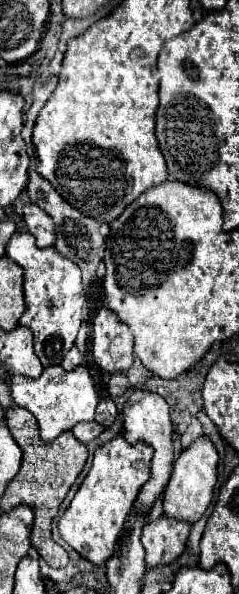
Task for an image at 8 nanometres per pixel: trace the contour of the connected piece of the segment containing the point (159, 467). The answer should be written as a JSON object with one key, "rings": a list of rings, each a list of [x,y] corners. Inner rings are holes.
{"rings":[[[129,388],[127,394],[125,394],[125,404],[123,404],[121,416],[123,416],[123,432],[125,432],[123,436],[127,438],[127,442],[135,444],[135,442],[143,440],[143,442],[147,442],[155,448],[155,456],[153,456],[153,462],[151,462],[151,478],[141,488],[141,492],[137,496],[137,504],[133,504],[135,510],[145,510],[145,508],[153,506],[153,502],[165,490],[167,480],[171,476],[173,424],[171,424],[171,418],[169,418],[169,406],[167,406],[165,398],[159,396],[157,392],[149,392],[149,390],[141,390],[141,388]]]}

